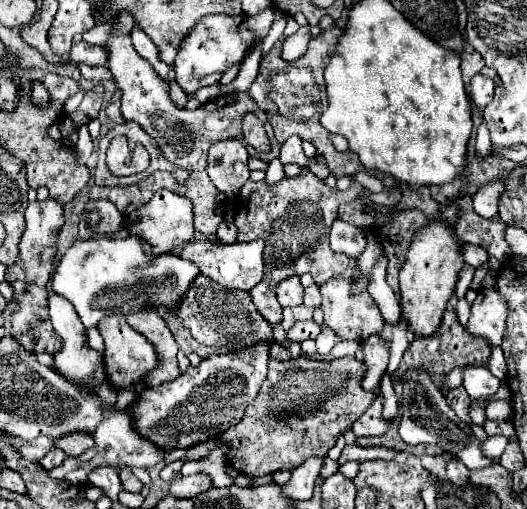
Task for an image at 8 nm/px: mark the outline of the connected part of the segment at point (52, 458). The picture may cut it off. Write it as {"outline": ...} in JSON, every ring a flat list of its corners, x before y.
{"outline":[[53,447,39,463,41,463,41,467,45,469,45,471,51,471,53,467,57,467,57,465,61,465,63,463,63,459,65,459,65,453,61,451,61,449,57,449,57,447]]}

